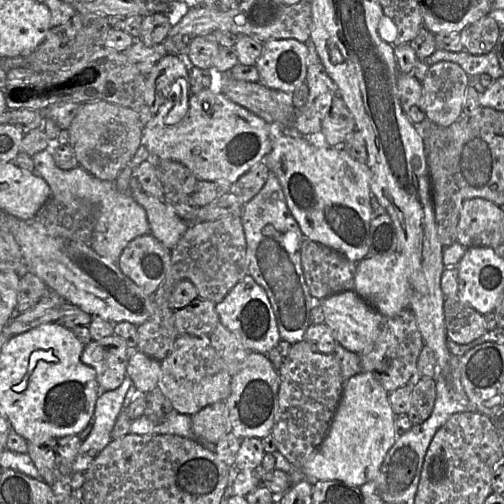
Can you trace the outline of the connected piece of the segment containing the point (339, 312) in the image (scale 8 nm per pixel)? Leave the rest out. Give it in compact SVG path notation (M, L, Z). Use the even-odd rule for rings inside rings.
M354 291L333 294L321 301L324 324L327 325L338 344L358 355L368 353L376 341L383 322L383 317L367 305Z

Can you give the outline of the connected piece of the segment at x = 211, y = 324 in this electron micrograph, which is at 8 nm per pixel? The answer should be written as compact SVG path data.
M197 297L190 304L174 313L178 335L209 336L220 323L215 305Z

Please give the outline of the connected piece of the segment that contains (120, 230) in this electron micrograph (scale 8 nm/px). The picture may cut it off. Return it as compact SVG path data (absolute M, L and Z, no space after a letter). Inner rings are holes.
M51 149L36 153L32 159L35 172L49 185L51 197L62 202L88 201L95 207L96 221L90 246L98 255L117 263L130 241L150 233L145 209L130 194L119 192L115 182L98 179L80 165L71 170L62 170L55 164Z

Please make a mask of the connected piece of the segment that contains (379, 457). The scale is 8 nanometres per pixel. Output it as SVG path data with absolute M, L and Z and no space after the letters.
M360 372L343 385L342 395L329 430L313 456L301 468L306 480L341 481L361 487L379 473L383 460L396 441L395 417L389 393L371 373Z

